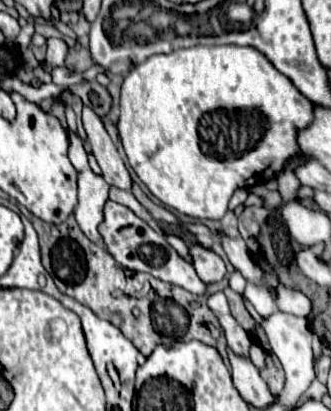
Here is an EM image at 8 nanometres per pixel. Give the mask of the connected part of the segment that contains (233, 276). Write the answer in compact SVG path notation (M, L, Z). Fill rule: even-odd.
M235 270L228 277L228 285L235 292L242 294L244 292L247 281L243 278L238 270Z

